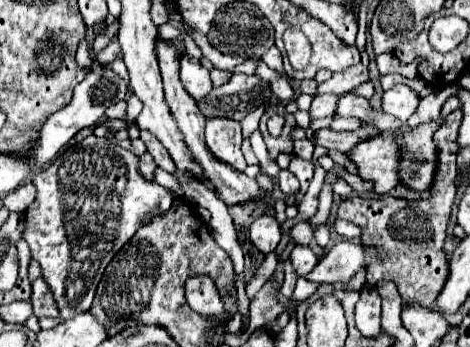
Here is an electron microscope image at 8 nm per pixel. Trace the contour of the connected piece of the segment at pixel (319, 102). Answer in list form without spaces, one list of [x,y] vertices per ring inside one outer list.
[[[317,95],[313,99],[313,105],[311,105],[311,117],[313,119],[321,119],[321,117],[333,117],[335,115],[335,109],[337,109],[337,95]]]

